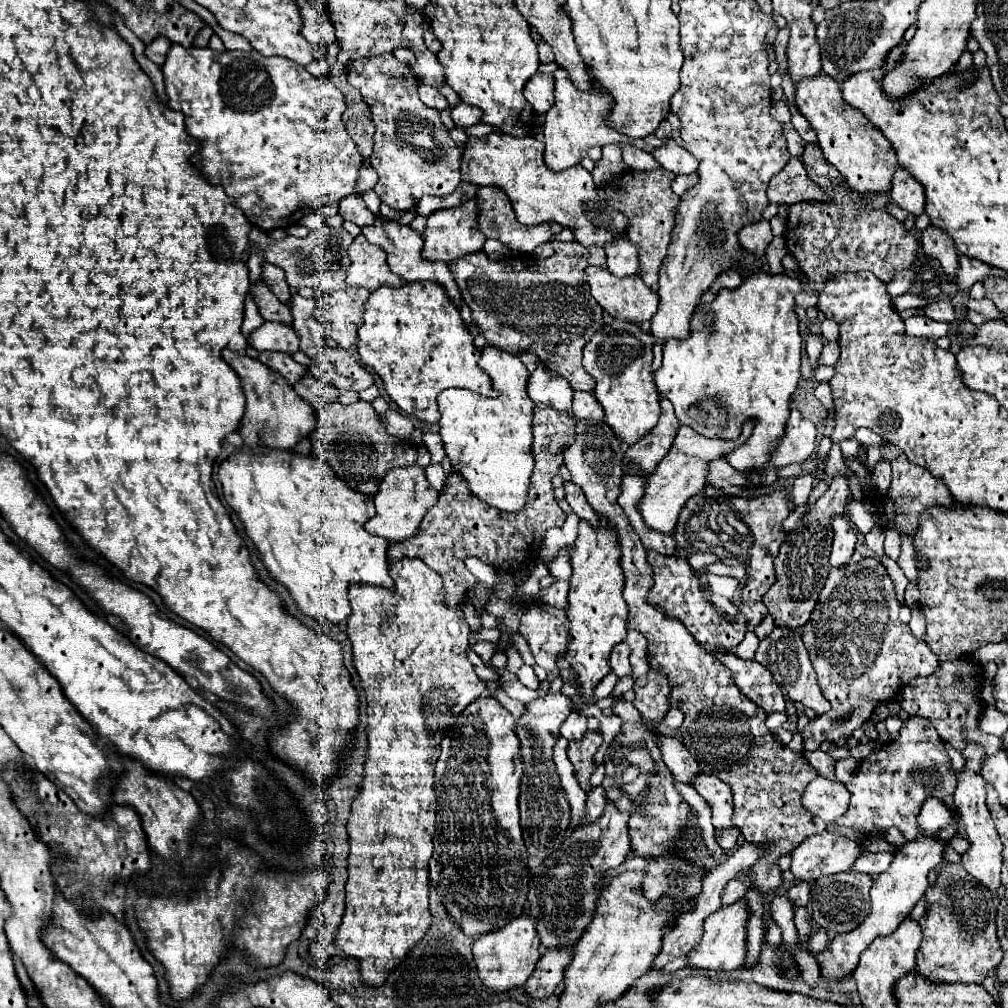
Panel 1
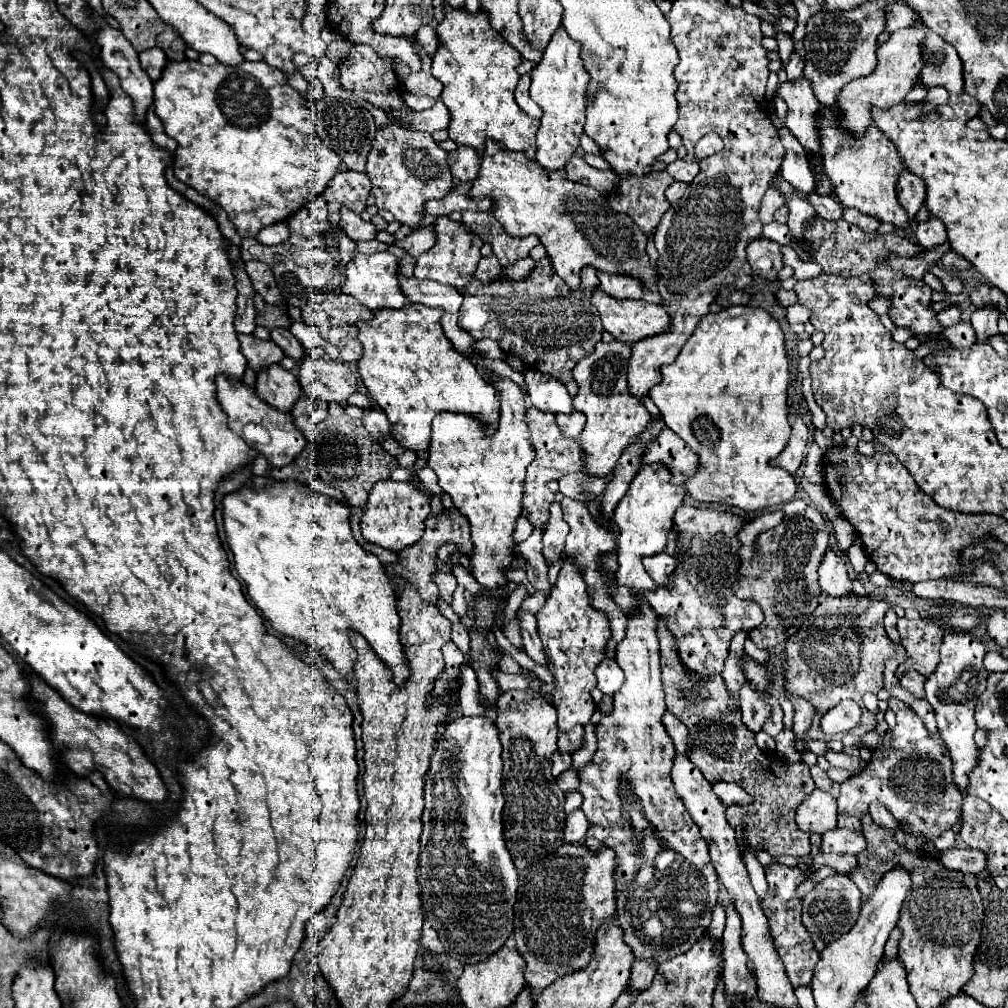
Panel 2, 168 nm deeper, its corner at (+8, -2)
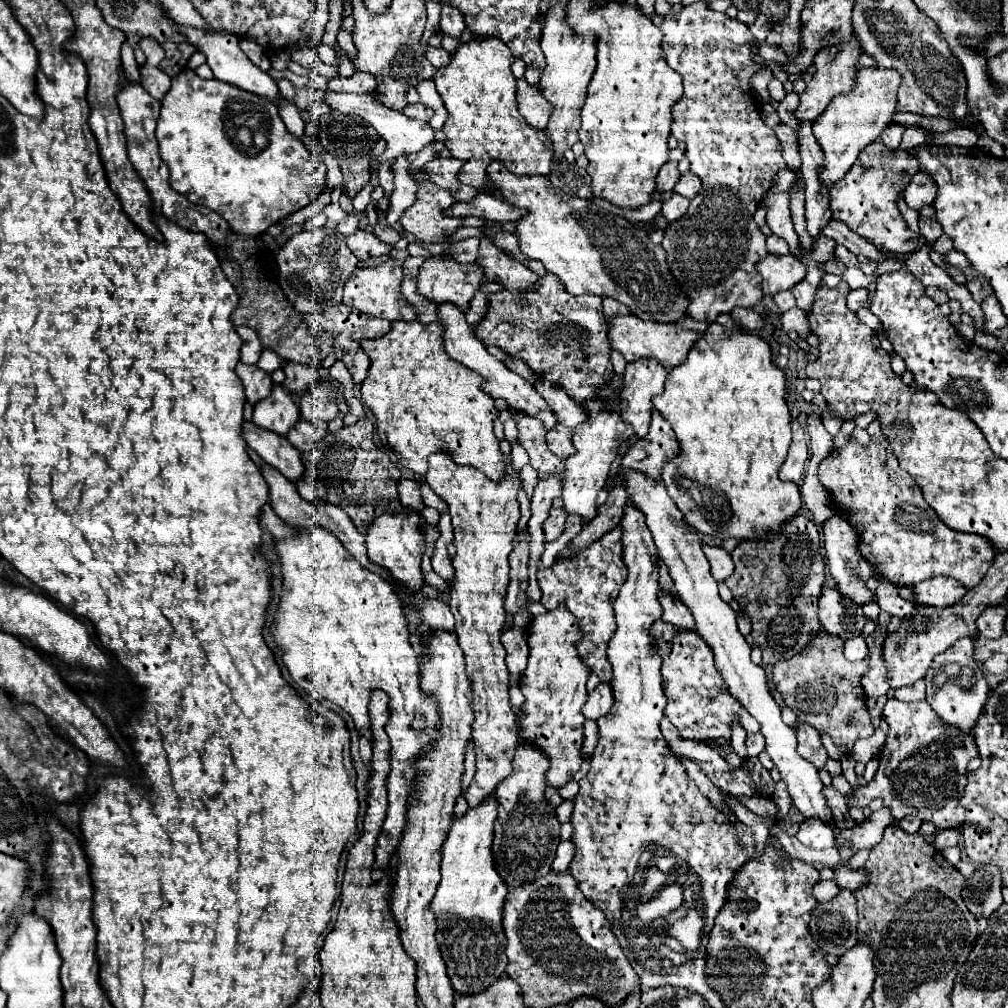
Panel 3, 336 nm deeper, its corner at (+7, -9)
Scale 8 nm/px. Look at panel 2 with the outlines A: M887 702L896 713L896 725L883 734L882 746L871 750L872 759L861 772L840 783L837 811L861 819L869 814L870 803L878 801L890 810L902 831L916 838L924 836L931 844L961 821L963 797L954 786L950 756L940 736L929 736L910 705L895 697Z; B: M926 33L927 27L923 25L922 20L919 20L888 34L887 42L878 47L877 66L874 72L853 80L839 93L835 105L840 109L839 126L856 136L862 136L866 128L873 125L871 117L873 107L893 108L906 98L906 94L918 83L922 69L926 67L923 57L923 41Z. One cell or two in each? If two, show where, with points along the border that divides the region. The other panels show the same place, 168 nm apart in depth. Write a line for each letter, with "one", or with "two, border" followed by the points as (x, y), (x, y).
A: one
B: one

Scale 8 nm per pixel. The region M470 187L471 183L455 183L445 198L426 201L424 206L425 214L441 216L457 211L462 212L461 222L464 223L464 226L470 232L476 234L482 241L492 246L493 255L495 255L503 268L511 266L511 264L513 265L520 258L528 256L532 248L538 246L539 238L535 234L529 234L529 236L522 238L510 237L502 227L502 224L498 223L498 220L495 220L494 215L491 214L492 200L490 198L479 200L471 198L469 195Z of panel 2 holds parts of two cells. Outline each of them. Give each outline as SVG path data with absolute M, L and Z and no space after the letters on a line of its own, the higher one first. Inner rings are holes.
M455 183L445 198L426 201L425 214L432 216L449 215L452 212L491 211L493 205L490 198L473 199L469 195L471 183Z
M465 211L461 222L470 232L492 246L493 255L503 268L525 258L539 244L539 238L535 234L522 238L510 237L491 211Z

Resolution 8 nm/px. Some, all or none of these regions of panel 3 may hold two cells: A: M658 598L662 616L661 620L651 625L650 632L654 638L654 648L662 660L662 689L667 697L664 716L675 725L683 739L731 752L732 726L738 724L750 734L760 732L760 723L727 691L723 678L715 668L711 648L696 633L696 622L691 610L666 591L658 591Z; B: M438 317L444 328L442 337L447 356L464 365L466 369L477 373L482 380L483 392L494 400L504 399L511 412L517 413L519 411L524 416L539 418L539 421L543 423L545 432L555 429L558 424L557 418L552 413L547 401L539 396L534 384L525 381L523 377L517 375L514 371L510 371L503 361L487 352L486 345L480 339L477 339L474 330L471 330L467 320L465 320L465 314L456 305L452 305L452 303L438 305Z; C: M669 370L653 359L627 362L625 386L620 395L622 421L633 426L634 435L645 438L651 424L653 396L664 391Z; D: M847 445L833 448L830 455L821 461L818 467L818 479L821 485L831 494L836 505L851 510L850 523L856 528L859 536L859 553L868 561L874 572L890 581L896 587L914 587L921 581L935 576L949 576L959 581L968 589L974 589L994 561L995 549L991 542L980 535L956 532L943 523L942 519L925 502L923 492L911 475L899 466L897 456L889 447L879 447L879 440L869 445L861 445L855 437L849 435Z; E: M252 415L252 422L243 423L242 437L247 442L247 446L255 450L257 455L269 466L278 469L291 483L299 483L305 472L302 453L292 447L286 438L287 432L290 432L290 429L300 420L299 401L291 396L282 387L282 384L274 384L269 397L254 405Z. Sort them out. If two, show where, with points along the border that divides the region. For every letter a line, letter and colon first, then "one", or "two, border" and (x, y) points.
A: two, border (661, 620), (670, 623), (679, 631), (689, 630), (695, 632)
B: one
C: one
D: one
E: two, border (252, 422), (261, 428), (271, 430), (285, 437)

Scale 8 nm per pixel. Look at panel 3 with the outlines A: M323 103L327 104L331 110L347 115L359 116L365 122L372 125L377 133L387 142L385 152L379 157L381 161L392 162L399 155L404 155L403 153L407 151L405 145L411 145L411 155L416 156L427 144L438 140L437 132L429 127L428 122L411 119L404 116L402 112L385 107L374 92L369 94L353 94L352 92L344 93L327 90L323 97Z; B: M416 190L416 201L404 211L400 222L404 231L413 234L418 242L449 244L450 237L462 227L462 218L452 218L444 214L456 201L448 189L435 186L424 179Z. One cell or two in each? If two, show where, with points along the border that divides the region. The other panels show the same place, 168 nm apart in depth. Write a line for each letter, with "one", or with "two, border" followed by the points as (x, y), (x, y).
A: one
B: one

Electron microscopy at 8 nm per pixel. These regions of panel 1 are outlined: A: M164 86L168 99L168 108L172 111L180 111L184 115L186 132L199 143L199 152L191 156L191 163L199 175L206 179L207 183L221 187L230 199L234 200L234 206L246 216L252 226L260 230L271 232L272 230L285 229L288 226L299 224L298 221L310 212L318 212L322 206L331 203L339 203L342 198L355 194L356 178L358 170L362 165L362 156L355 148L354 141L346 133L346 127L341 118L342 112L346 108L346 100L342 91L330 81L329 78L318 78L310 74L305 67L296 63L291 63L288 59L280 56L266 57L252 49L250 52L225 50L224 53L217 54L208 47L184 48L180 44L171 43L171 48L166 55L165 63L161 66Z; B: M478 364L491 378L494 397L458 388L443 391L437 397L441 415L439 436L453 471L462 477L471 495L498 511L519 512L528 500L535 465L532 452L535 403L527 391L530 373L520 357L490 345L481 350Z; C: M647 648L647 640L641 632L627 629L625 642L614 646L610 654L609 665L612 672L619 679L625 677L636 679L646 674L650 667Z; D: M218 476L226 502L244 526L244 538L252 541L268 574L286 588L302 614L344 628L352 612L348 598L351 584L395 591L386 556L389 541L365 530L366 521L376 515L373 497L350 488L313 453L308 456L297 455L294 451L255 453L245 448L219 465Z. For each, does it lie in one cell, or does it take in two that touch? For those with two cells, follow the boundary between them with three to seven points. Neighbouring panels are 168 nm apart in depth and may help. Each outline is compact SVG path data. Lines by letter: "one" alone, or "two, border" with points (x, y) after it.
A: one
B: one
C: two, border (625, 640), (625, 644), (629, 648), (628, 660), (633, 676)
D: one

